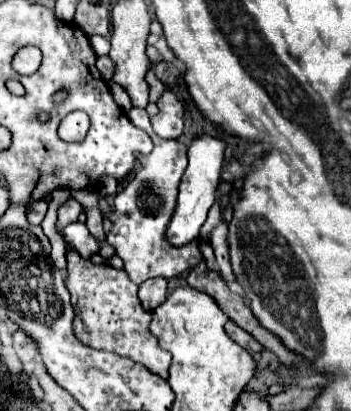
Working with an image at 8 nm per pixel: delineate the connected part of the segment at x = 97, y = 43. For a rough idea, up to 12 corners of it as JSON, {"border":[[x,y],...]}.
{"border":[[102,36],[89,37],[97,56],[107,55],[110,41]]}

